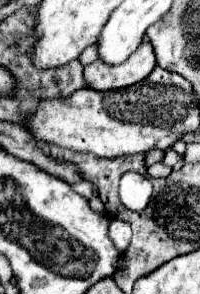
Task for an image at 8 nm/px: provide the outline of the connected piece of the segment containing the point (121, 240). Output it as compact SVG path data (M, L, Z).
M113 218L109 222L109 238L111 238L111 242L115 244L115 248L119 252L125 252L127 246L129 246L129 240L131 240L131 228L129 228L129 224Z

